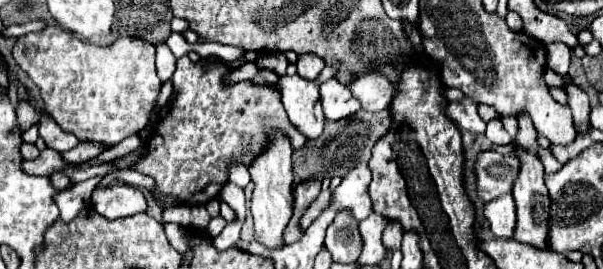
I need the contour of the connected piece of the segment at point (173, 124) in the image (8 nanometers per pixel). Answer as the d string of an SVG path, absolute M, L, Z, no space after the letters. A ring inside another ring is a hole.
M187 56L177 60L177 70L171 78L173 94L169 100L169 112L157 122L155 130L151 132L153 136L147 140L147 150L141 154L137 164L131 166L133 170L151 176L155 180L155 188L153 192L149 192L149 196L155 200L155 204L161 210L165 210L163 198L171 198L177 204L187 204L187 206L201 206L217 198L221 188L229 182L229 166L231 164L251 166L259 158L259 152L263 152L267 140L271 138L273 134L271 130L283 132L289 138L293 150L305 146L307 138L299 132L299 128L295 128L287 120L277 86L259 86L251 80L227 84L225 78L231 72L233 70L227 66L227 62L223 62L217 56L203 58L197 64L191 62Z

